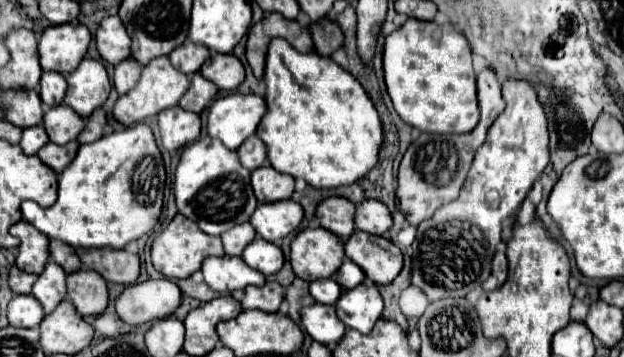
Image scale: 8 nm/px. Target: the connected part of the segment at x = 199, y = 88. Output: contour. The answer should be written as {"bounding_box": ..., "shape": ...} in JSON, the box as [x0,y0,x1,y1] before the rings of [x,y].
{"bounding_box":[179,72,217,112],"shape":[[[199,72],[193,74],[191,78],[191,86],[189,90],[183,94],[183,98],[179,100],[179,106],[183,110],[189,110],[189,112],[201,112],[211,100],[213,96],[217,94],[217,88],[215,84],[211,84],[209,80],[205,80]]]}

